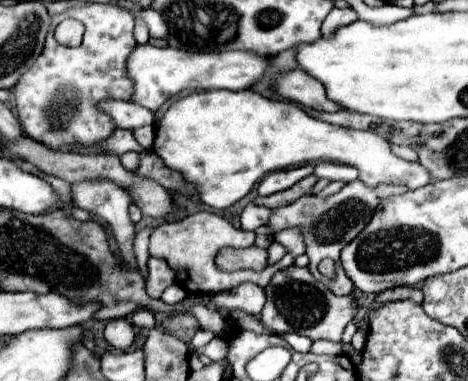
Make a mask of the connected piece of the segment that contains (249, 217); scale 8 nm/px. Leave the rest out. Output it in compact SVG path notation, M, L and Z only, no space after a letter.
M248 204L240 216L240 222L242 222L242 230L256 230L264 224L268 224L268 218L270 218L270 212L268 208L264 206L256 206L256 204Z

